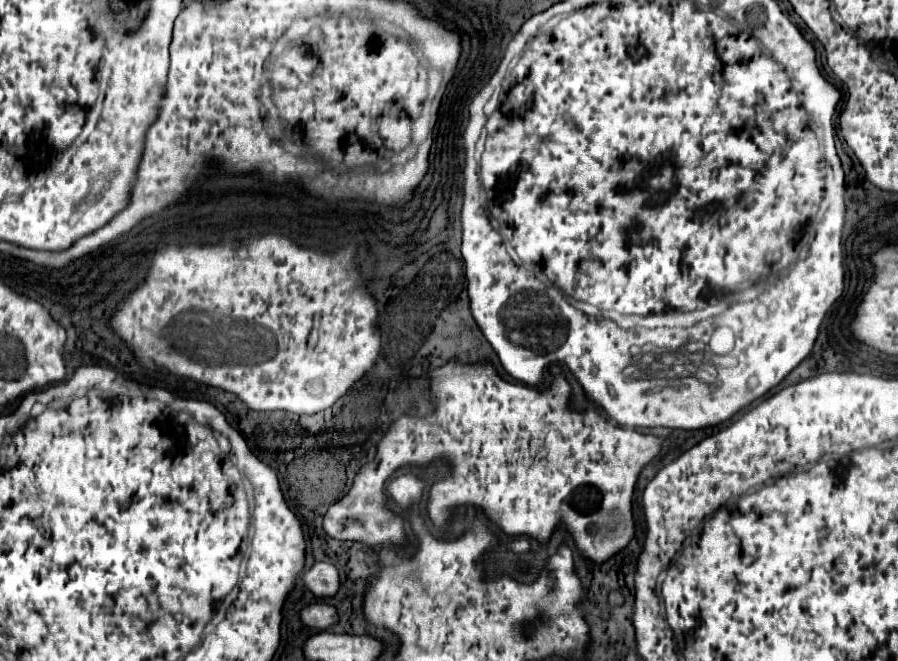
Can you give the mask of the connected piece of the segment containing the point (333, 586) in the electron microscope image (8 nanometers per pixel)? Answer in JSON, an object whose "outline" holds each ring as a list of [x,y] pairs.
{"outline":[[[316,562],[302,580],[314,596],[332,596],[340,586],[338,570],[328,562]]]}

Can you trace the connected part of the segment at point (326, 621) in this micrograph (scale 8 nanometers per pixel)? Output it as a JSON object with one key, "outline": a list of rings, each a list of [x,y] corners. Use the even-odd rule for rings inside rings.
{"outline":[[[314,602],[302,608],[300,620],[304,626],[310,626],[314,630],[326,630],[338,622],[338,614],[334,606],[324,604],[324,602]]]}

